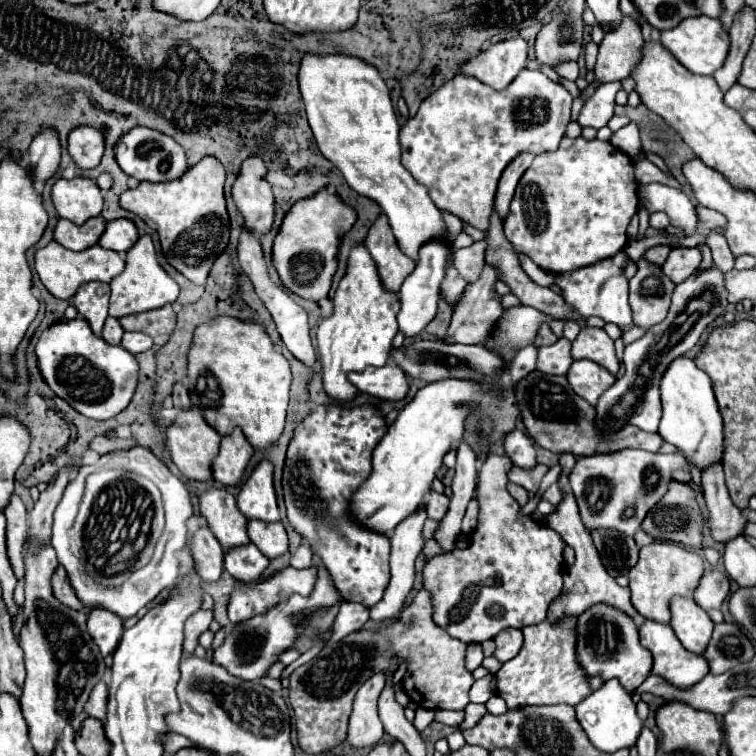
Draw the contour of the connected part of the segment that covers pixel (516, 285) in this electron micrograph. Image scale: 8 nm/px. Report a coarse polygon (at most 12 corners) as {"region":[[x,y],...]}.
{"region":[[495,209],[485,231],[485,263],[497,269],[523,305],[553,319],[577,313],[549,287],[533,283],[517,253]]}

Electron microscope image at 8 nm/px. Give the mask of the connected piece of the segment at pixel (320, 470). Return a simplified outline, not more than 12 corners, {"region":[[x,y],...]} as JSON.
{"region":[[317,405],[283,469],[291,527],[345,601],[389,585],[389,537],[353,519],[389,425]]}

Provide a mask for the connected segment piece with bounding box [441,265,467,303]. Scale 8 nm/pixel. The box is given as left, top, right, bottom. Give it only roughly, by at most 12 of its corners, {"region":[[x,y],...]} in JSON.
{"region":[[449,265],[441,293],[457,303],[467,283]]}

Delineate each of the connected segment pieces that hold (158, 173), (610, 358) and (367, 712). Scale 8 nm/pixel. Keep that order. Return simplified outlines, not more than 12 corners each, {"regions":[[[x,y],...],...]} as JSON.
{"regions":[[[135,127],[115,145],[137,181],[171,181],[187,171],[173,137]],[[583,327],[571,349],[619,373],[613,339],[599,327]],[[373,673],[357,691],[349,719],[353,747],[371,747],[385,733],[377,697],[385,675]]]}

